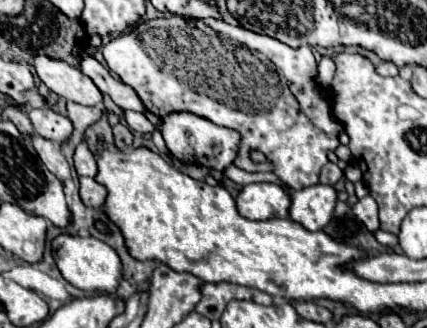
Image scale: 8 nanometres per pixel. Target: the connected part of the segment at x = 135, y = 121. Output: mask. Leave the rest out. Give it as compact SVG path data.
M125 111L124 118L128 128L142 134L152 134L155 131L154 125L144 116L143 113L134 111Z

